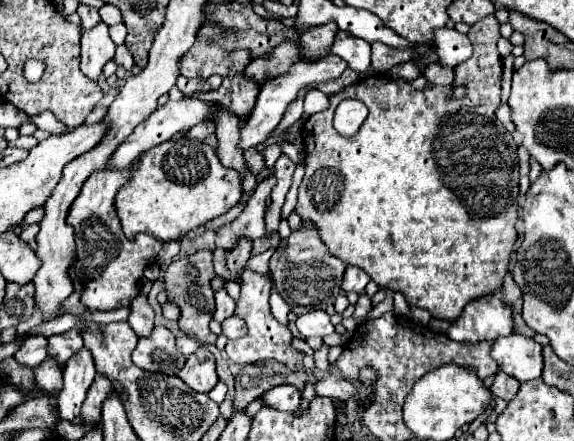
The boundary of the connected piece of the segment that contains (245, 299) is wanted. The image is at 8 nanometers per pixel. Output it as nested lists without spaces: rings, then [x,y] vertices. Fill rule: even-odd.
[[[244,270],[242,272],[242,292],[240,292],[240,298],[236,302],[236,310],[234,314],[240,316],[246,326],[248,326],[248,338],[240,338],[240,340],[228,340],[226,344],[226,354],[232,362],[236,364],[256,364],[256,362],[266,362],[266,360],[276,360],[276,362],[282,362],[286,364],[292,372],[296,370],[304,370],[302,366],[302,358],[304,354],[296,348],[292,348],[292,332],[286,324],[280,324],[272,312],[270,312],[270,304],[268,304],[268,298],[270,298],[270,280],[256,274],[256,272],[250,272],[250,270]]]

